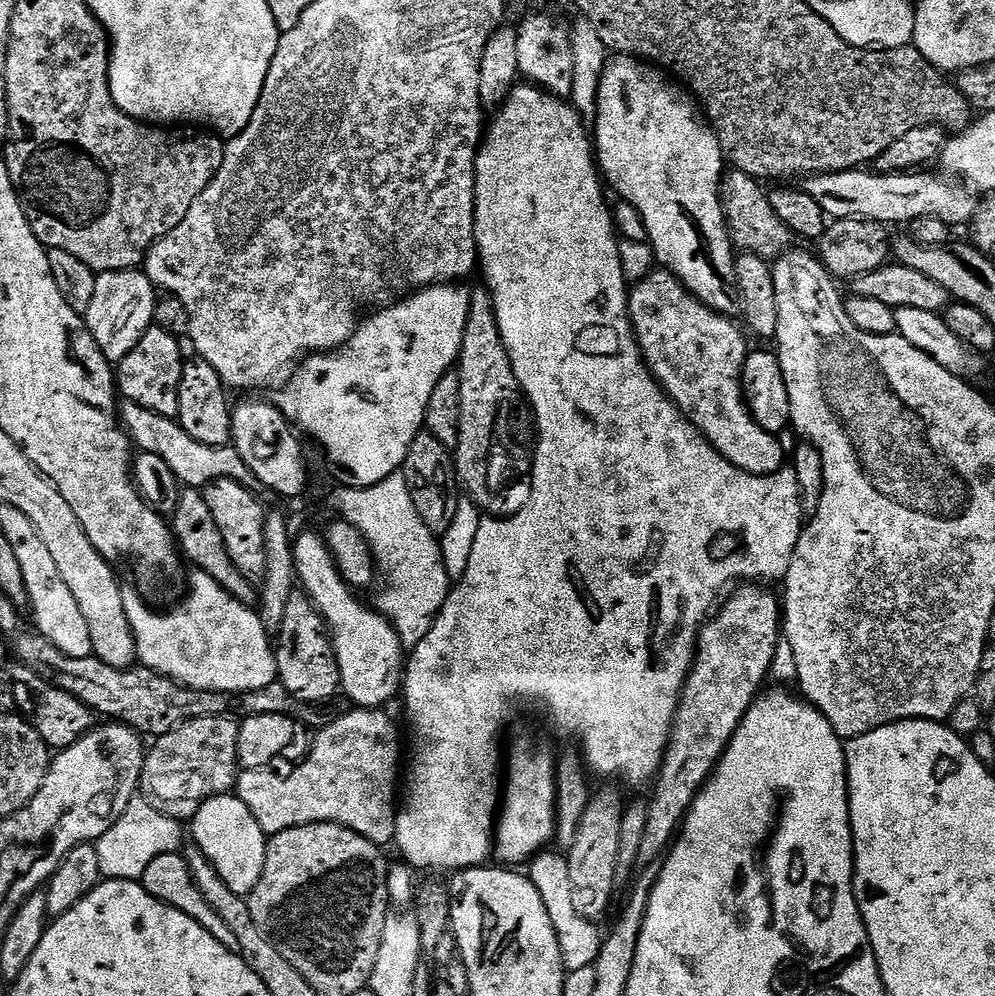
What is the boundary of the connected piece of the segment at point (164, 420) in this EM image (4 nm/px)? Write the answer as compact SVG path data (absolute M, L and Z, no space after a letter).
M127 402L119 405L121 421L132 438L132 443L140 452L158 454L176 475L181 485L189 488L203 489L216 480L237 480L239 484L249 486L257 483L250 466L242 460L242 454L234 446L206 446L206 442L198 442L198 438L190 438L186 430L173 417L163 416L154 410L146 410L146 406L138 406Z

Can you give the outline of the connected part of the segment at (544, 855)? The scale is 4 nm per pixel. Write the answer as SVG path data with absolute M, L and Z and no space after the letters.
M545 850L532 857L530 867L532 869L526 872L532 885L538 890L538 894L542 894L542 902L546 902L546 912L550 914L550 922L554 922L554 930L558 934L560 949L562 950L562 958L564 967L568 972L574 970L582 970L582 966L593 966L599 957L600 947L602 943L602 933L596 929L597 925L593 921L587 920L578 910L578 906L574 904L574 886L570 882L570 866L568 865L567 855L560 856L553 850Z

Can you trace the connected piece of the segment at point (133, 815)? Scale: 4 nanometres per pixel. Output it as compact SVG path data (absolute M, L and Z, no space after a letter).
M135 796L121 818L96 842L101 875L105 879L140 880L150 862L160 854L179 851L182 842L181 821L166 815L147 797Z

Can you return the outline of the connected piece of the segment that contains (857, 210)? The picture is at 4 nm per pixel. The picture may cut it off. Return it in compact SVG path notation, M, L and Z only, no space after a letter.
M872 170L822 172L807 181L806 191L822 206L825 217L832 220L877 220L882 225L893 226L911 225L918 219L932 217L949 226L967 225L976 215L977 197L967 187L940 176L931 176L928 170L909 170L903 174L877 174Z

